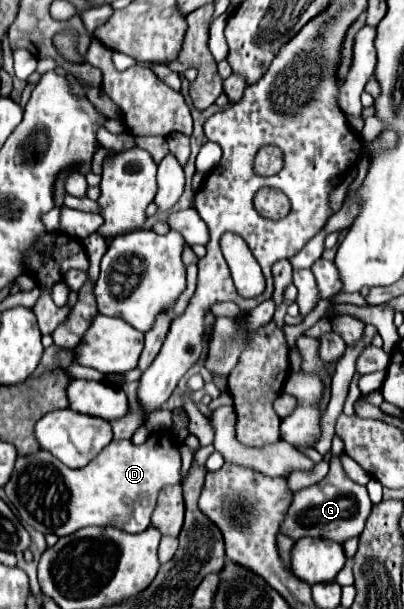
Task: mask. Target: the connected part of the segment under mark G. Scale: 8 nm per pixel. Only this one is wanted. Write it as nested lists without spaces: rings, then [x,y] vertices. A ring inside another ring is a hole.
[[[333,456],[329,462],[329,474],[321,482],[293,494],[293,502],[285,514],[285,520],[281,522],[281,534],[293,540],[313,536],[313,538],[329,538],[333,542],[343,544],[349,538],[361,536],[371,506],[373,504],[369,500],[367,488],[353,482],[345,474],[339,456]]]

